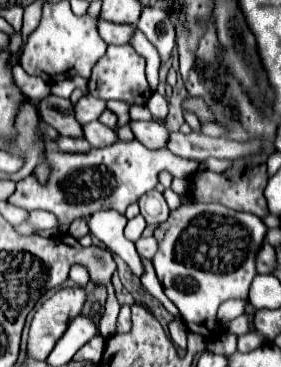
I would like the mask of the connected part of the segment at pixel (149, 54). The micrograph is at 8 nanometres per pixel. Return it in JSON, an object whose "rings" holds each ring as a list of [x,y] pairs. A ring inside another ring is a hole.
{"rings":[[[135,30],[135,40],[131,40],[131,46],[147,60],[147,78],[149,78],[151,88],[155,90],[159,84],[159,76],[157,76],[159,74],[159,54],[157,54],[155,46],[139,30]]]}

